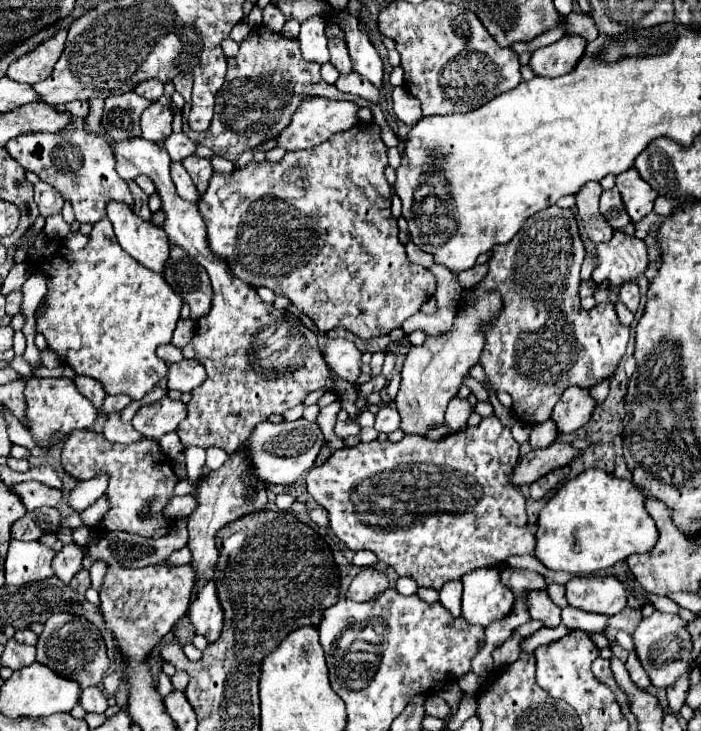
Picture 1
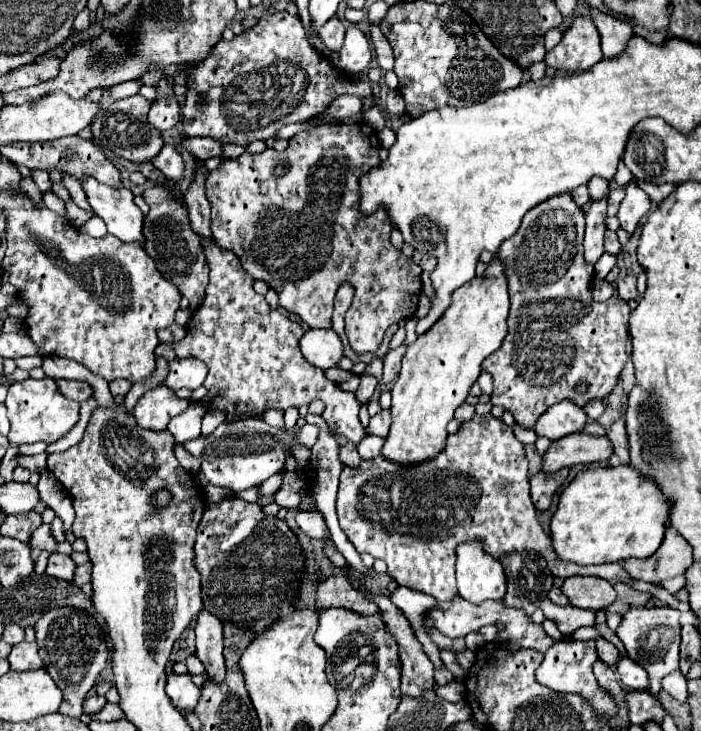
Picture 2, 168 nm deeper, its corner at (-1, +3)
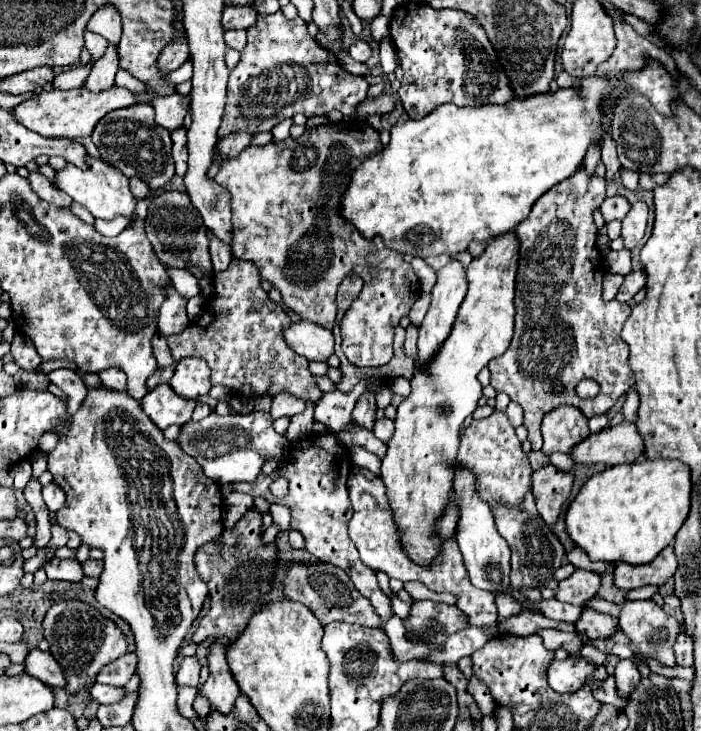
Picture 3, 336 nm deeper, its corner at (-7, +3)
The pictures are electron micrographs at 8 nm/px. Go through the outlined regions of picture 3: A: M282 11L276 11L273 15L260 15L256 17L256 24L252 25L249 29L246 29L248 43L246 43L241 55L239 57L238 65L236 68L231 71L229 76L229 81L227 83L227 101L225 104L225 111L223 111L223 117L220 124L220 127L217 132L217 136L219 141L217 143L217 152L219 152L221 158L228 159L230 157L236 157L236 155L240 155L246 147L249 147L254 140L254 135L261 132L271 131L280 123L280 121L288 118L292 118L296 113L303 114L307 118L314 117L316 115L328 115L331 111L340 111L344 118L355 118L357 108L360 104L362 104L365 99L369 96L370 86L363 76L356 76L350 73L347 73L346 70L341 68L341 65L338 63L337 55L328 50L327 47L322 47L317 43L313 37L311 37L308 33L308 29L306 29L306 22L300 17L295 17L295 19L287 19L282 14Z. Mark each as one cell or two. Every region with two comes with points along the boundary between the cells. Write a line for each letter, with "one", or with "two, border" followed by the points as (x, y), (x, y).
A: two, border (254, 134), (248, 130), (237, 130), (219, 139)

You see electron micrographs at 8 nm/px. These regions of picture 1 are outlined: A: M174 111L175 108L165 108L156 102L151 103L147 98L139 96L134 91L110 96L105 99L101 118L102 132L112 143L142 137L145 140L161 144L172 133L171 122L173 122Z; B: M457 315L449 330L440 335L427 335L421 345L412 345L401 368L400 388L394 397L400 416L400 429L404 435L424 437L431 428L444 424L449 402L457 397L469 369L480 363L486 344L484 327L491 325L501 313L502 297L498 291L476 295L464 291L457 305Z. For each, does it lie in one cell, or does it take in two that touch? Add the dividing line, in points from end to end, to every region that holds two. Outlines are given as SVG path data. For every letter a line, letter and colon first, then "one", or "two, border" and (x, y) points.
A: two, border (151, 103), (140, 115), (139, 127), (142, 136)
B: one

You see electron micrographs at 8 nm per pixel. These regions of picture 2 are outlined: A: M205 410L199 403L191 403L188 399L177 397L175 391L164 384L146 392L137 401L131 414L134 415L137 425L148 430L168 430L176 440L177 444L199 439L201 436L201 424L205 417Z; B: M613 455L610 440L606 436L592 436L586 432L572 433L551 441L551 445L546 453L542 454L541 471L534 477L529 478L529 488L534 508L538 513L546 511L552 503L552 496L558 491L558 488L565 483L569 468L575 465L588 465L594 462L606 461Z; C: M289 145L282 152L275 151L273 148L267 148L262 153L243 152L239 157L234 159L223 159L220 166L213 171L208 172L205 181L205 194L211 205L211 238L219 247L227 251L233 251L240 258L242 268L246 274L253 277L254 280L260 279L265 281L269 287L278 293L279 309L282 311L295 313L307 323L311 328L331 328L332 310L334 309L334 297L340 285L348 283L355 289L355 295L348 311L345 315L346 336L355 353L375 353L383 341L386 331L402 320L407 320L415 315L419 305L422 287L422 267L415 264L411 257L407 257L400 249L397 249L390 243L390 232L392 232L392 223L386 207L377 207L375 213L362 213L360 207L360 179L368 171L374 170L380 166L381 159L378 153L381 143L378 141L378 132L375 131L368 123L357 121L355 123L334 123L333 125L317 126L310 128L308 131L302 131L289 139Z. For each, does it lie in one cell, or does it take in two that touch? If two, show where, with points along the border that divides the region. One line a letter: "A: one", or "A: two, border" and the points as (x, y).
A: two, border (191, 404), (167, 424), (167, 429)
B: two, border (568, 468), (563, 467), (553, 472), (543, 472), (541, 469)
C: one

